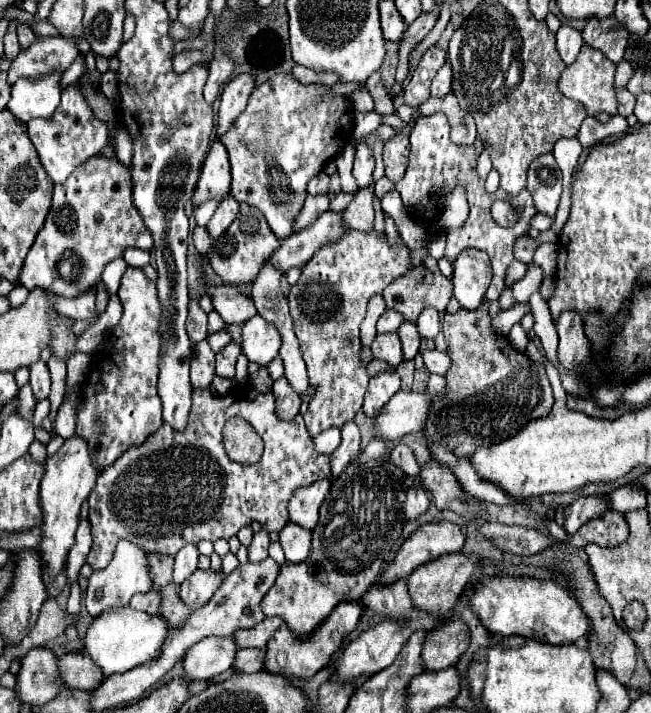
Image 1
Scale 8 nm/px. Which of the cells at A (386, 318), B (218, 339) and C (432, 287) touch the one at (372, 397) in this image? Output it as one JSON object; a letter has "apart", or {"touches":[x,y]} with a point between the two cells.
{"A":"apart","B":"apart","C":"apart"}

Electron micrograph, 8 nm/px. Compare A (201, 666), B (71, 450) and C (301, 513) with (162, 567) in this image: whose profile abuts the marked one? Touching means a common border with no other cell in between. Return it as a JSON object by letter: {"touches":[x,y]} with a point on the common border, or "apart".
{"A":"apart","B":"apart","C":"apart"}

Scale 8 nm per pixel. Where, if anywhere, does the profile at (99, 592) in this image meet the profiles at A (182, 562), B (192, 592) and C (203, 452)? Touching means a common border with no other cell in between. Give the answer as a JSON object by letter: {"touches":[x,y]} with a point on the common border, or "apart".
{"A":"apart","B":"apart","C":{"touches":[115,549]}}

